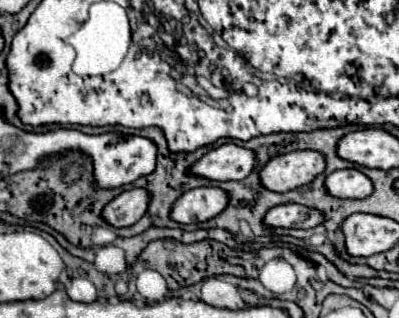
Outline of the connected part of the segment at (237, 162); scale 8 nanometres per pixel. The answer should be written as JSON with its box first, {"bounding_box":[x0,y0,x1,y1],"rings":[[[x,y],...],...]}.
{"bounding_box":[193,143,257,181],"rings":[[[227,143],[203,155],[203,159],[193,165],[193,173],[213,181],[235,181],[245,179],[253,171],[255,163],[257,159],[251,149]]]}

